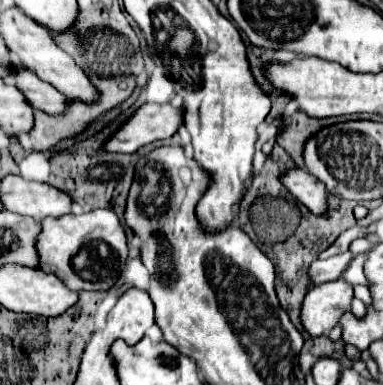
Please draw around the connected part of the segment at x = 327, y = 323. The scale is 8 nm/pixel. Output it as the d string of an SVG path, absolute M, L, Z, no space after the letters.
M341 279L315 285L307 291L301 305L301 325L311 337L327 335L341 315L351 309L353 287Z

